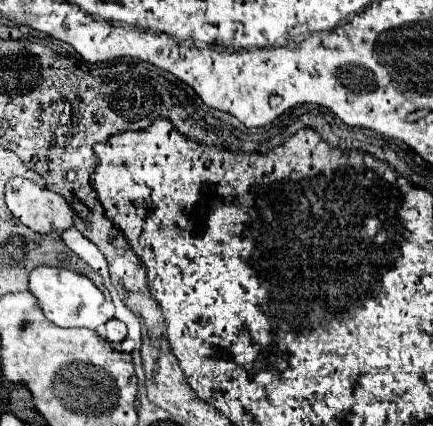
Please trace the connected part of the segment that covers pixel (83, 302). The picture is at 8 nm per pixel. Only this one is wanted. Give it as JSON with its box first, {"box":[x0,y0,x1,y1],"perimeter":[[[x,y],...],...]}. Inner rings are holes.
{"box":[29,266,109,330],"perimeter":[[[39,266],[31,272],[29,290],[37,298],[43,314],[61,328],[89,328],[99,330],[109,320],[101,312],[103,294],[101,290],[83,274],[65,270],[65,268],[51,268],[51,266]]]}

